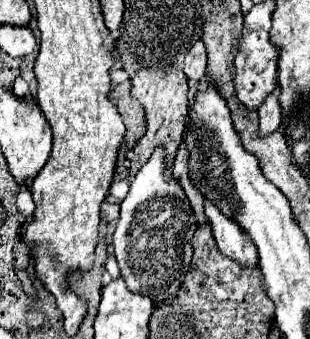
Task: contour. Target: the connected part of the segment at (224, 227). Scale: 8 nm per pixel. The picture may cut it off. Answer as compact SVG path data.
M206 201L206 217L212 225L212 233L214 239L218 243L218 249L242 263L242 265L258 265L258 257L256 257L256 247L252 245L252 241L248 241L248 237L244 237L244 233L240 233L240 225L236 225L234 221L230 221L230 217L226 217L224 213L220 213L220 209L216 209L216 205L212 205L212 201Z

